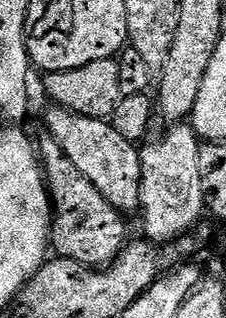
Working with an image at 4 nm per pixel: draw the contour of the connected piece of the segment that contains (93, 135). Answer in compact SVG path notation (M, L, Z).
M50 107L46 113L49 136L60 143L64 155L72 159L72 164L81 171L96 191L112 203L123 215L137 214L140 209L140 187L142 186L142 154L133 141L123 139L112 127L109 120L81 117L67 109Z

